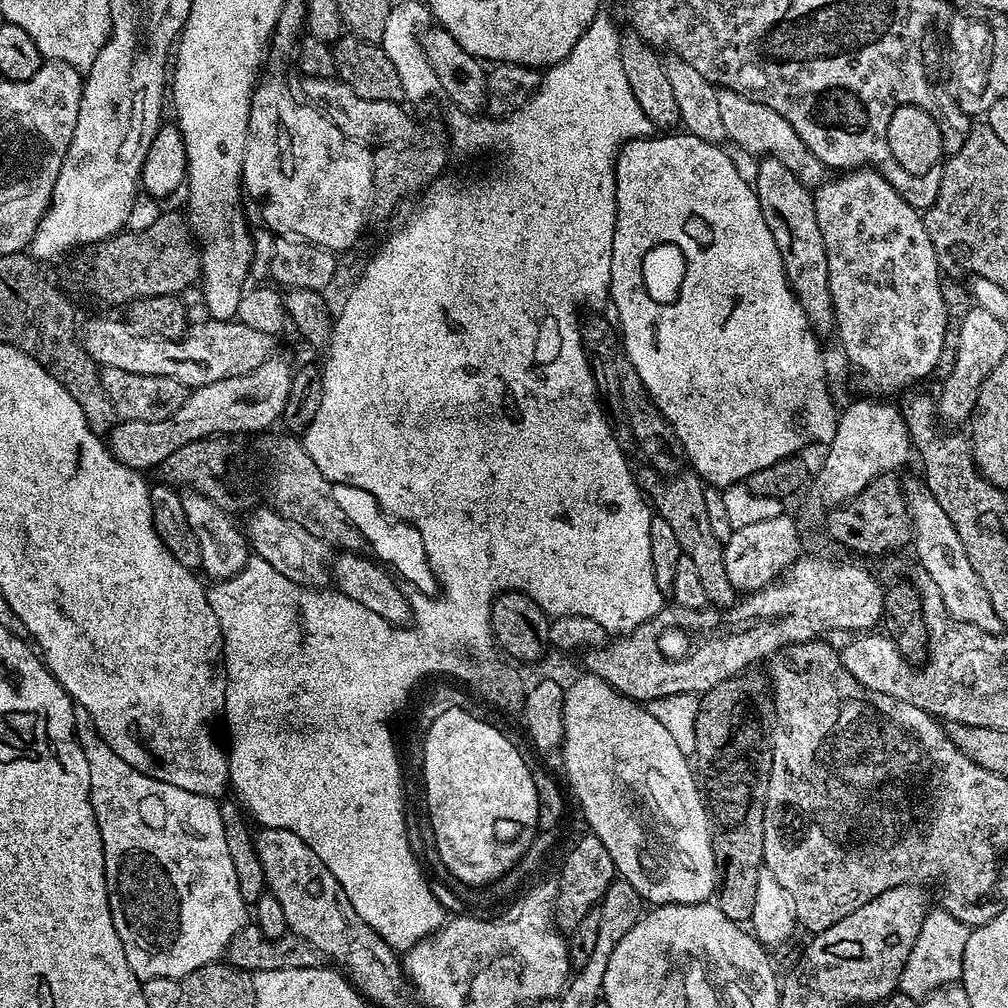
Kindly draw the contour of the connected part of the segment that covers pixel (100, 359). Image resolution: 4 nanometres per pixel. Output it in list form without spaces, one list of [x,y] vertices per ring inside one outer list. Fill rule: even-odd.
[[[100,316],[79,325],[78,342],[86,354],[100,368],[130,370],[130,374],[150,374],[162,378],[174,378],[189,389],[201,388],[210,382],[222,382],[222,378],[234,378],[258,370],[274,354],[274,337],[262,334],[235,318],[214,320],[204,318],[201,324],[193,323],[183,336],[176,340],[142,338],[128,329],[123,319],[111,320]]]

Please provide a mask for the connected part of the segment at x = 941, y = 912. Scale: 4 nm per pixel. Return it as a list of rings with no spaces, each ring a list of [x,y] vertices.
[[[943,908],[929,911],[923,920],[922,930],[910,950],[903,974],[900,975],[899,991],[906,996],[923,999],[933,990],[943,985],[957,983],[962,971],[962,958],[965,956],[966,942],[969,941],[971,927],[956,919]]]

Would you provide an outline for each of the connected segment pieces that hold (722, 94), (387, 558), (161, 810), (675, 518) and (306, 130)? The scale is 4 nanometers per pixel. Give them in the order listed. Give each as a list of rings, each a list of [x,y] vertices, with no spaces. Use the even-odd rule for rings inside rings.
[[[727,90],[718,91],[718,107],[722,114],[722,126],[726,126],[727,139],[733,140],[742,151],[749,152],[755,158],[777,156],[783,164],[790,166],[790,170],[794,170],[796,177],[810,190],[824,183],[826,169],[823,162],[814,158],[806,142],[798,138],[794,126],[790,126],[790,122],[786,122],[782,114],[770,110],[770,106],[762,102],[754,102],[748,96]]]
[[[331,483],[330,494],[334,502],[344,511],[346,518],[364,537],[365,543],[374,548],[373,555],[385,565],[388,565],[398,576],[414,584],[419,595],[433,597],[440,588],[440,583],[426,558],[425,543],[417,528],[402,520],[396,519],[385,512],[368,490],[354,487],[352,484]]]
[[[100,736],[96,739],[96,796],[92,799],[92,805],[98,830],[102,834],[110,914],[114,918],[114,930],[118,930],[118,938],[122,938],[122,950],[126,950],[126,962],[130,962],[130,970],[134,970],[141,982],[150,978],[174,978],[181,981],[194,970],[219,961],[225,955],[230,938],[234,938],[234,934],[238,934],[238,930],[242,930],[250,920],[249,905],[244,903],[242,893],[238,891],[238,874],[234,874],[234,861],[230,859],[230,849],[226,844],[220,804],[213,797],[194,794],[190,790],[182,790],[142,774],[118,758],[118,754],[114,754],[114,750],[110,750],[110,746]]]
[[[649,466],[642,468],[641,472],[638,472],[638,483],[650,497],[655,515],[661,520],[670,522],[674,535],[678,537],[681,553],[690,558],[690,562],[694,562],[695,568],[698,569],[698,578],[702,581],[702,590],[706,590],[708,604],[724,609],[724,603],[734,595],[734,589],[723,566],[721,541],[716,540],[710,530],[710,518],[706,515],[704,481],[697,472],[691,470],[681,470],[676,475],[667,476],[661,475]]]
[[[266,76],[257,83],[252,94],[248,141],[244,151],[243,191],[252,195],[253,202],[260,207],[265,226],[272,234],[311,240],[320,248],[343,253],[343,248],[350,247],[359,238],[364,228],[364,215],[369,215],[373,203],[373,149],[342,134],[342,130],[338,130],[338,126],[334,126],[317,105],[305,102],[297,93],[296,97],[282,77]]]

